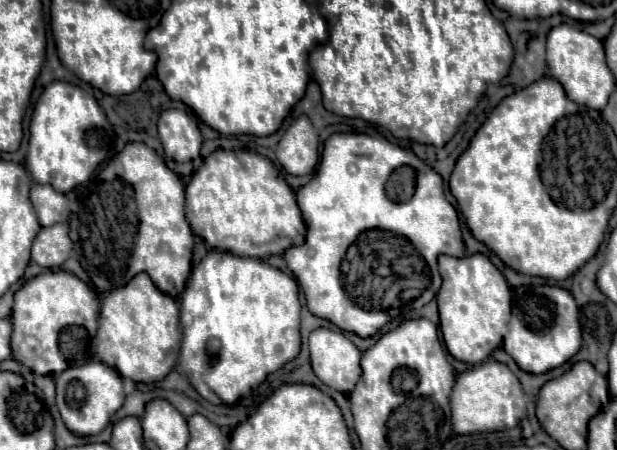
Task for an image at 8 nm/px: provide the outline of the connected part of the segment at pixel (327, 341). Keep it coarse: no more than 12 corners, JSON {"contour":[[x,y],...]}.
{"contour":[[340,331],[310,333],[310,361],[334,391],[354,391],[360,349]]}

